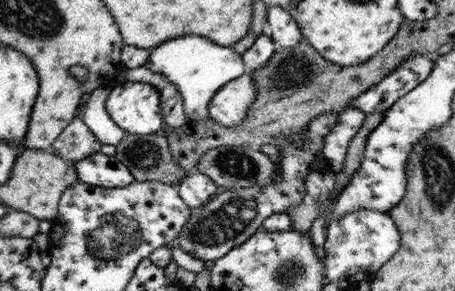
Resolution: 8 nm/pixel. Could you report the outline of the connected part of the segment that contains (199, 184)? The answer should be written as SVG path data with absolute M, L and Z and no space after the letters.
M193 171L177 186L179 196L190 209L206 205L216 196L219 186L209 176Z

